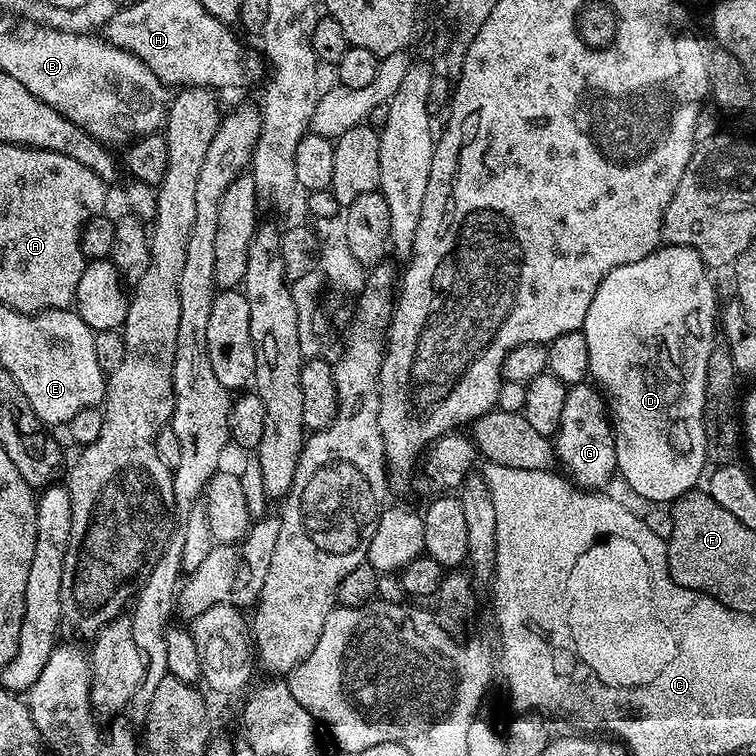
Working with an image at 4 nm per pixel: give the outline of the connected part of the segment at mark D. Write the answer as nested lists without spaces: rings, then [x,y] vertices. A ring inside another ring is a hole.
[[[686,245],[661,246],[646,258],[606,274],[584,319],[582,331],[590,349],[588,370],[606,397],[616,434],[619,475],[624,475],[625,482],[642,499],[656,504],[667,505],[693,491],[706,468],[706,366],[712,345],[718,340],[718,304],[716,308],[716,292],[708,273],[704,260],[694,249]]]

